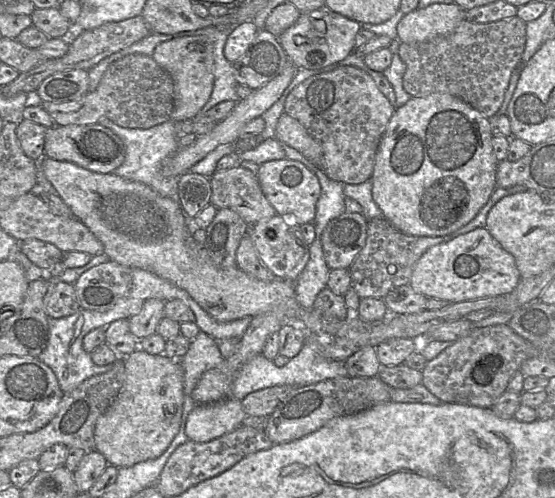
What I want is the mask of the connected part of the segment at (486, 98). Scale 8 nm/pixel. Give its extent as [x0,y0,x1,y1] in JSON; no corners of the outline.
[398,16,527,118]

